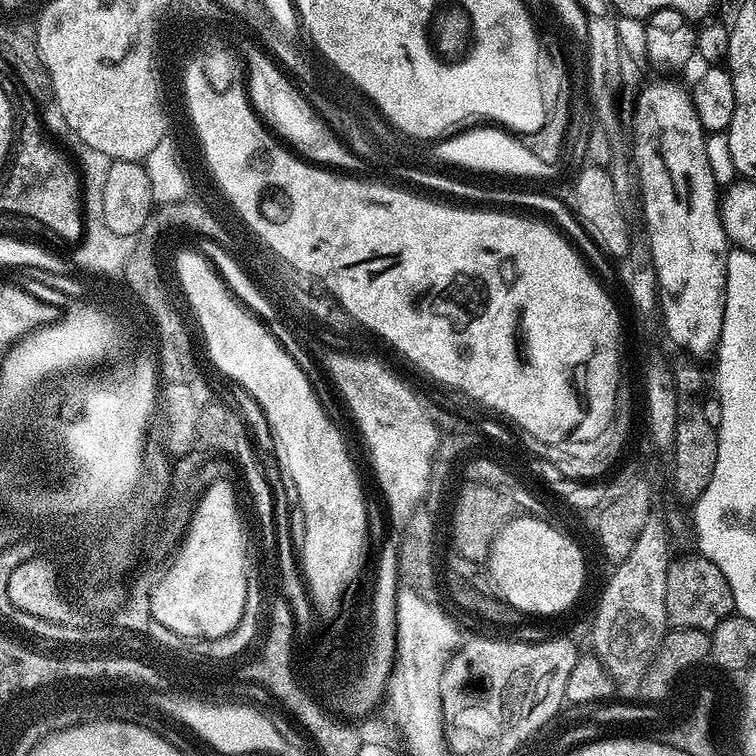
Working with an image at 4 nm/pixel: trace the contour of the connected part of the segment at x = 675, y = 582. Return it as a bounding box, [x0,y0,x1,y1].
[665,555,734,633]

